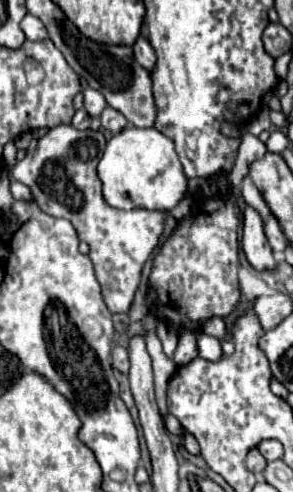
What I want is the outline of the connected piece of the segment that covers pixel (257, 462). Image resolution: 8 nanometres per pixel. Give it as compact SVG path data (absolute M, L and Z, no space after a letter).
M252 449L252 451L248 453L248 457L246 457L246 467L248 467L248 471L252 471L254 475L260 475L260 473L264 471L266 459L262 457L262 453L260 453L258 449Z

